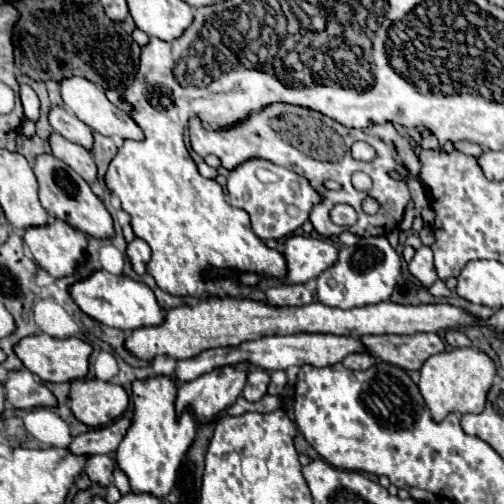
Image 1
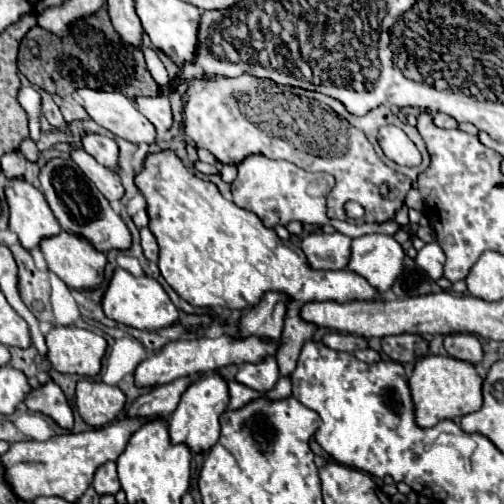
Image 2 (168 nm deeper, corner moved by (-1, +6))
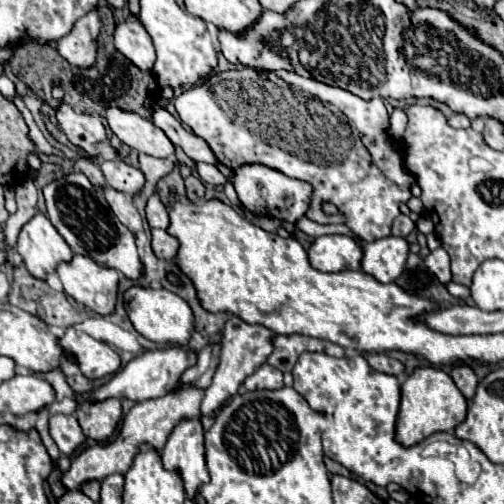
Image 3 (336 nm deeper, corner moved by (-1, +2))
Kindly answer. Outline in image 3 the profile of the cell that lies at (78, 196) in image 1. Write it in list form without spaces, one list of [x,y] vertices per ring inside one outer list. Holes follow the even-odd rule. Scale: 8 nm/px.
[[[80,172],[64,174],[62,178],[46,184],[42,192],[46,198],[50,222],[60,232],[60,236],[68,242],[74,254],[90,256],[100,266],[114,268],[132,280],[140,276],[142,264],[138,258],[134,234],[122,222],[118,222],[108,202],[104,200],[102,190],[96,188],[84,174]]]

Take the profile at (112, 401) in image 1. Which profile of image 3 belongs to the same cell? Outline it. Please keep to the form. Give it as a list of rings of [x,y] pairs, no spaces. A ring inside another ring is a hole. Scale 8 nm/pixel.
[[[108,398],[106,402],[82,402],[74,412],[74,416],[78,418],[80,428],[88,438],[102,442],[118,426],[118,420],[122,416],[122,406],[118,398]]]

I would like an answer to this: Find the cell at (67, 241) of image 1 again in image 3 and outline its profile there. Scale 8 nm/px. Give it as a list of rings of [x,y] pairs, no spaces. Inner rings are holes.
[[[74,254],[70,262],[60,262],[56,274],[62,280],[64,292],[80,306],[98,314],[110,314],[116,302],[118,272],[96,264],[92,258]]]

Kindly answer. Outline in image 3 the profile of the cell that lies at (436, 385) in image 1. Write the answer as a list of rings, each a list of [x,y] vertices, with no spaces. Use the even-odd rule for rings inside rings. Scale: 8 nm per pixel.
[[[424,366],[416,368],[412,376],[402,384],[402,400],[400,400],[400,412],[396,422],[396,440],[404,446],[412,446],[422,442],[434,432],[448,432],[454,430],[458,424],[466,420],[468,402],[466,396],[458,390],[454,380],[440,368]]]

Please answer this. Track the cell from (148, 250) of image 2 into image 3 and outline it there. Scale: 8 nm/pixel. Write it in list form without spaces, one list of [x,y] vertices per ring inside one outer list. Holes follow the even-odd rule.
[[[152,230],[152,250],[154,250],[156,258],[172,260],[176,256],[178,242],[176,242],[176,238],[168,236],[166,230]]]

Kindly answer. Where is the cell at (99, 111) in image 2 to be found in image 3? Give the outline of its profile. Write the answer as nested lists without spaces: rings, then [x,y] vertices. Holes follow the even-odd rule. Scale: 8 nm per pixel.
[[[110,106],[102,114],[110,126],[110,130],[130,148],[156,156],[156,158],[170,158],[174,156],[174,146],[166,138],[166,134],[156,128],[150,120],[122,110],[118,106]]]

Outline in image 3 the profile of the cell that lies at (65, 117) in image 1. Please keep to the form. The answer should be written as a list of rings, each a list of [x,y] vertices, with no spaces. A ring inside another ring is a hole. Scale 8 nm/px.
[[[116,158],[116,160],[102,160],[100,162],[100,170],[106,178],[106,184],[122,190],[126,194],[138,194],[142,184],[144,184],[144,174],[138,168],[132,168],[130,164],[126,164],[124,160]]]

